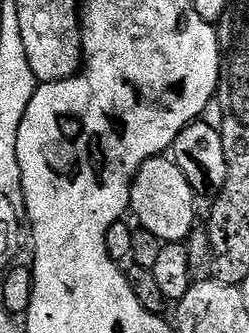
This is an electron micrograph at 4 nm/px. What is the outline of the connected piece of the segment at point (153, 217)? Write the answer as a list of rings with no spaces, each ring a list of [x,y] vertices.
[[[169,157],[149,159],[137,170],[129,194],[131,215],[138,219],[144,230],[155,233],[162,243],[185,243],[193,234],[197,223],[198,196],[194,195],[187,177]]]

